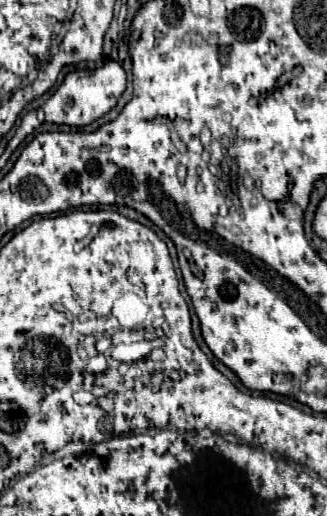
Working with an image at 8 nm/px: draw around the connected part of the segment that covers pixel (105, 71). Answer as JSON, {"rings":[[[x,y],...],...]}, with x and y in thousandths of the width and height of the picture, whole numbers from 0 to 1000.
{"rings":[[[327,120],[309,132],[284,136],[229,136],[199,147],[193,163],[162,178],[162,186],[131,202],[138,236],[150,240],[199,240],[199,244],[266,244],[352,209],[358,194],[382,178],[388,143],[358,120]]]}

